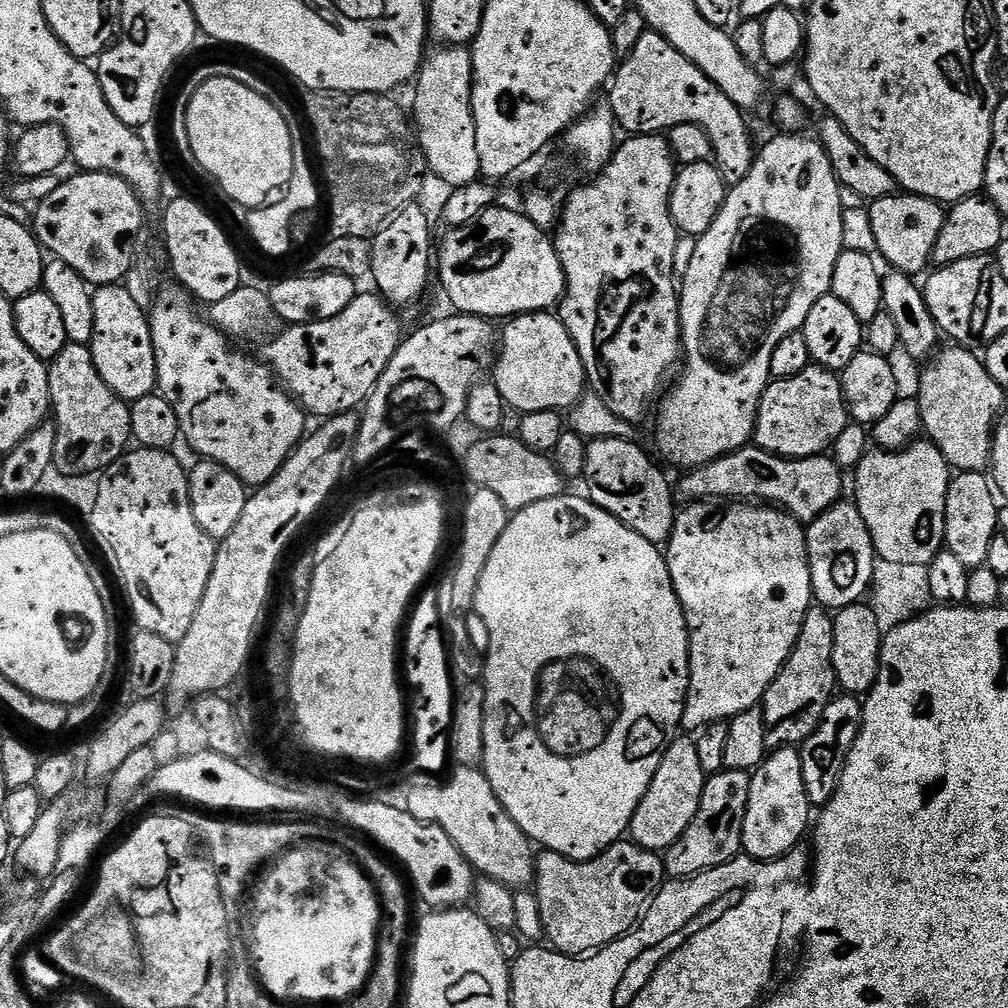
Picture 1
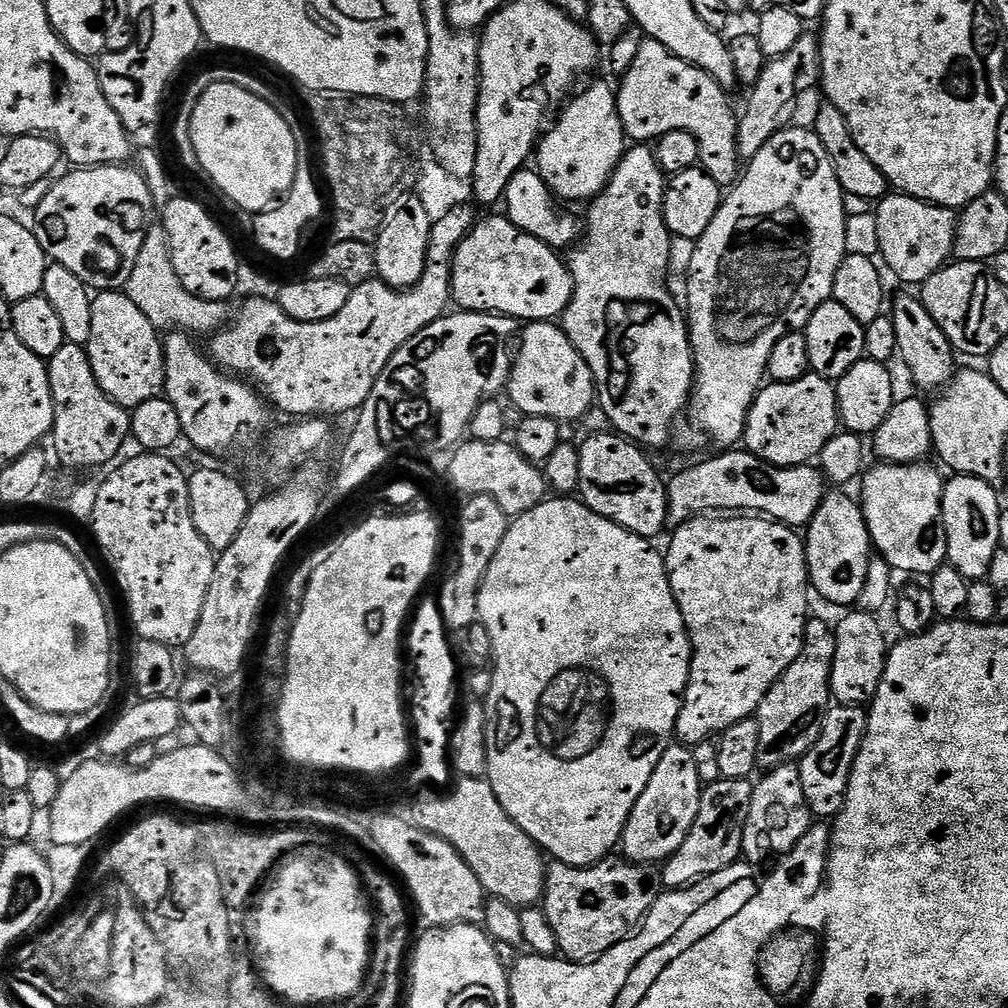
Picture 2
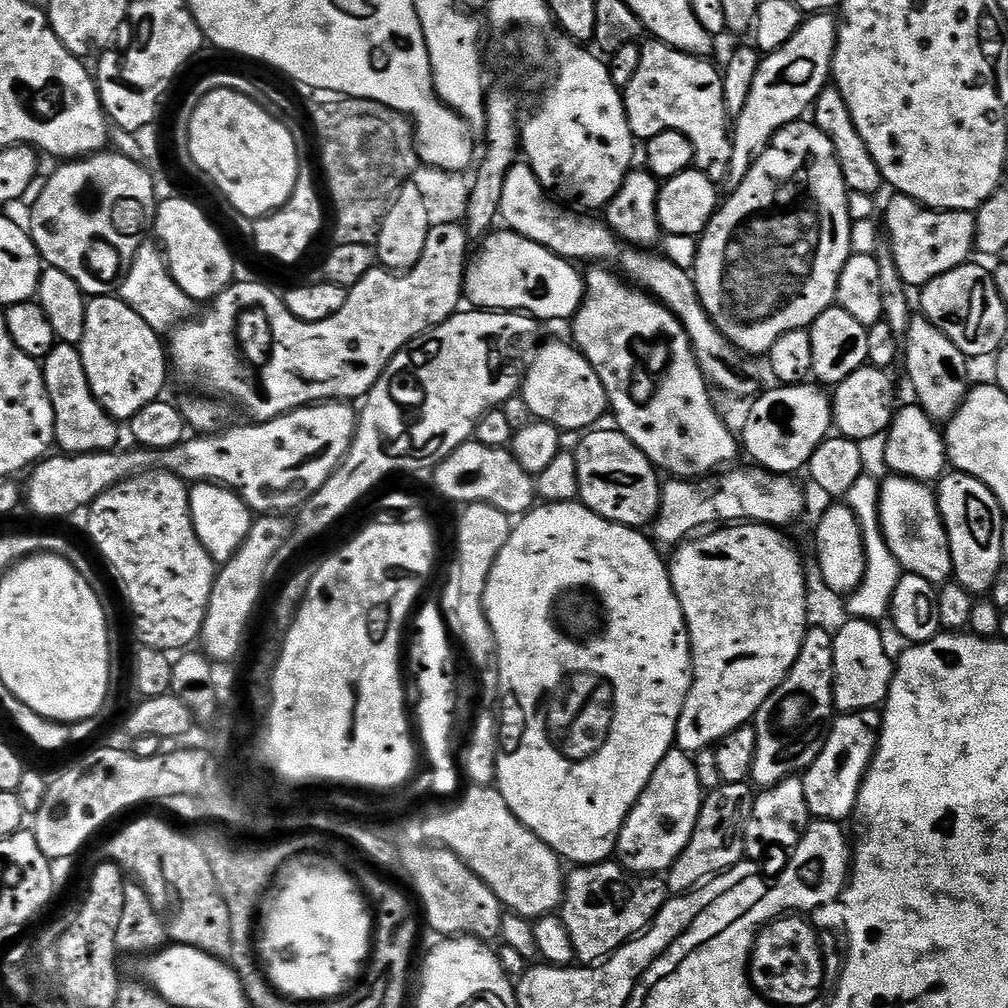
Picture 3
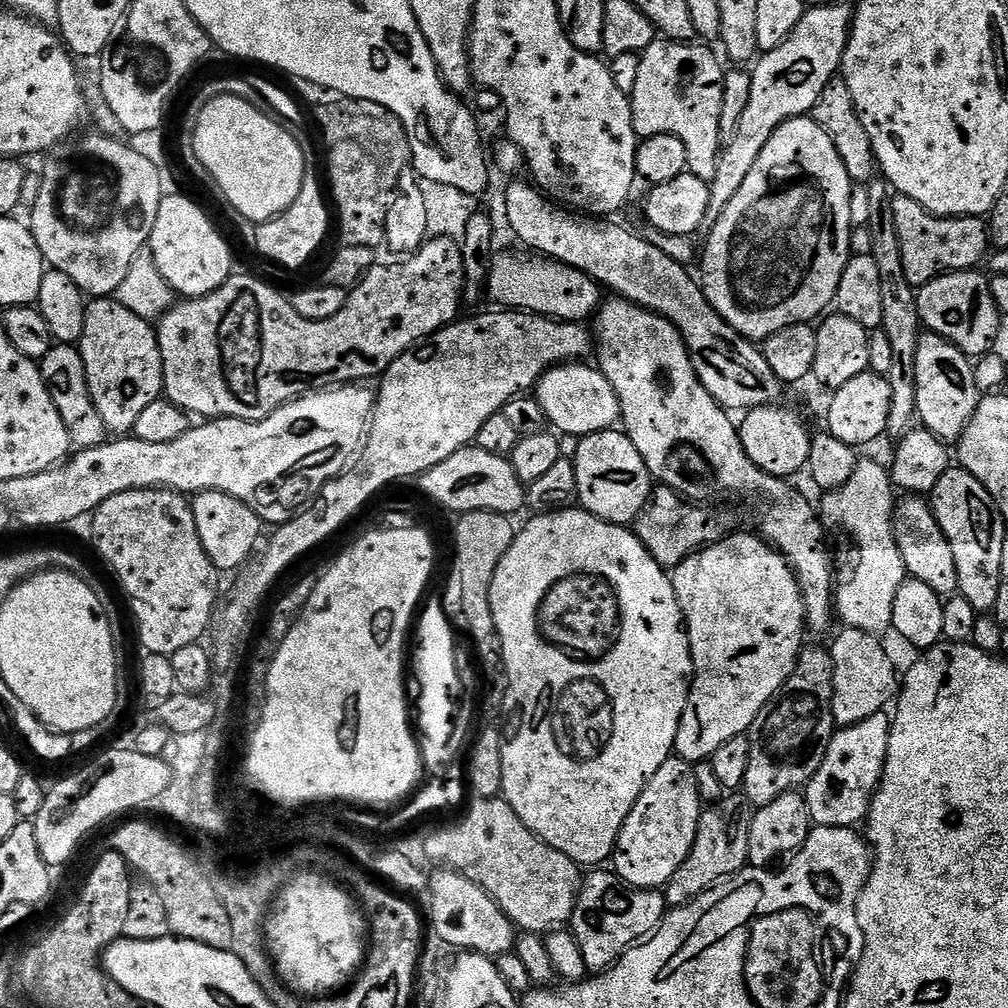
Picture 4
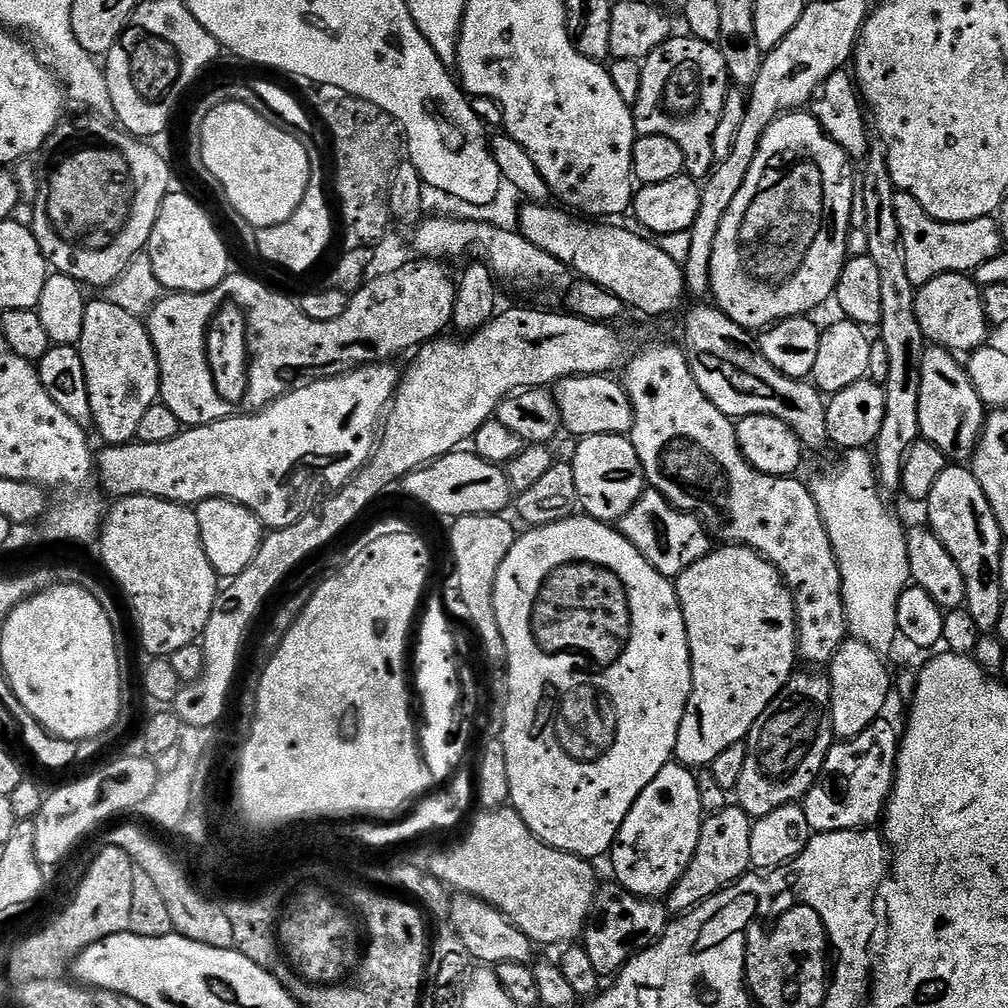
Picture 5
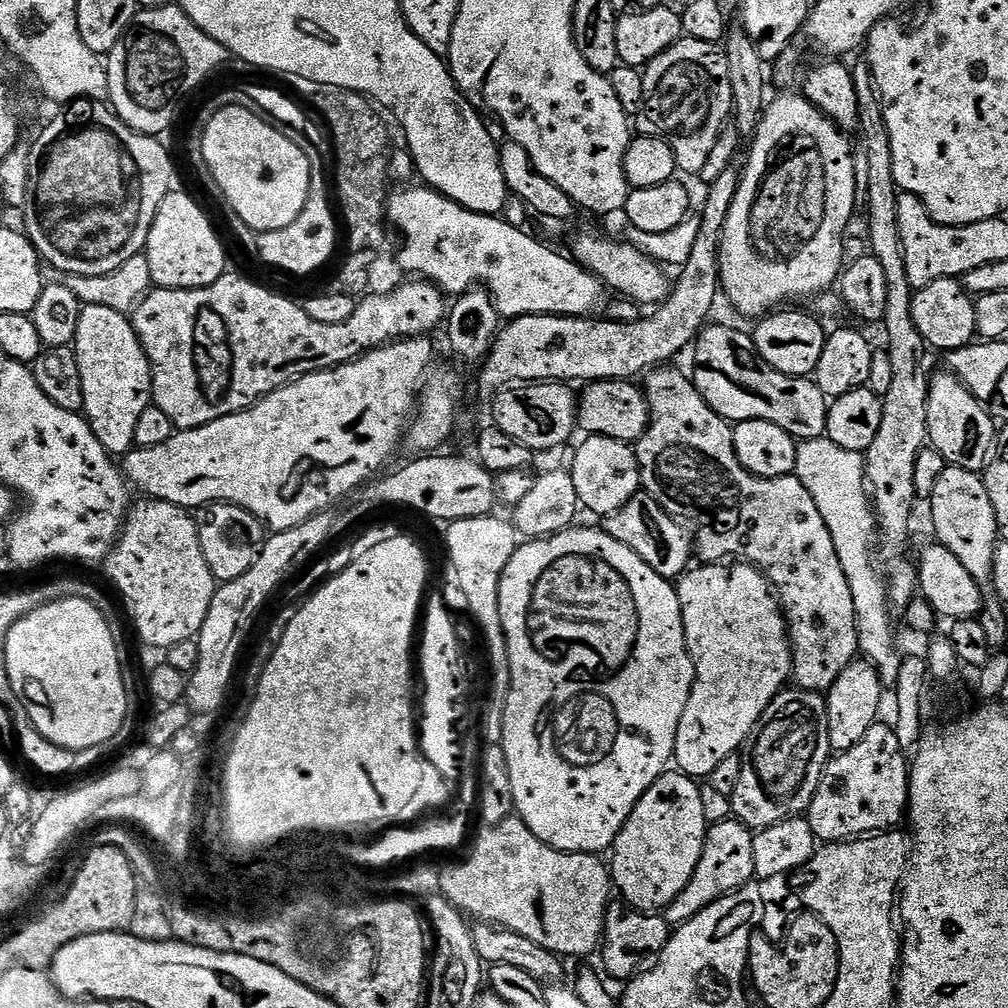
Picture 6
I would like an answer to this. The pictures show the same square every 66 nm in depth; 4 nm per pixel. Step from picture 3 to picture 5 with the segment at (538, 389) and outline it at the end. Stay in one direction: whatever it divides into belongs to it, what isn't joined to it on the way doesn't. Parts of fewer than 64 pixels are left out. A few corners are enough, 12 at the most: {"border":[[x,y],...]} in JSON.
{"border":[[611,375],[555,385],[563,429],[576,435],[632,431],[632,403]]}

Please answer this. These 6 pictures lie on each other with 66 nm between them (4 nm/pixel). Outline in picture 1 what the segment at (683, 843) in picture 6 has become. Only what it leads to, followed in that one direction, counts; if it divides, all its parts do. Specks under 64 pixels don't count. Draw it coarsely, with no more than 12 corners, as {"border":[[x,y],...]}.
{"border":[[695,739],[673,740],[634,814],[631,843],[660,854],[698,814]]}

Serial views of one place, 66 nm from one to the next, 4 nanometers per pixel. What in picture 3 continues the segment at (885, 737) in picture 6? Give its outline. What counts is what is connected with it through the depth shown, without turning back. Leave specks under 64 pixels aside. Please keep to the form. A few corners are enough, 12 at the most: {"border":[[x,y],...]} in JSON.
{"border":[[881,713],[833,719],[803,773],[806,806],[844,822],[876,753]]}

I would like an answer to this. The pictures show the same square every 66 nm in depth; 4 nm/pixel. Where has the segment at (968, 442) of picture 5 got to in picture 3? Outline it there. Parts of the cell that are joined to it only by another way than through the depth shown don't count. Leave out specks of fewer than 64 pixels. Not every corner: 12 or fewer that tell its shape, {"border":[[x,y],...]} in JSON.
{"border":[[924,315],[902,334],[915,401],[946,422],[967,392],[968,357]]}

